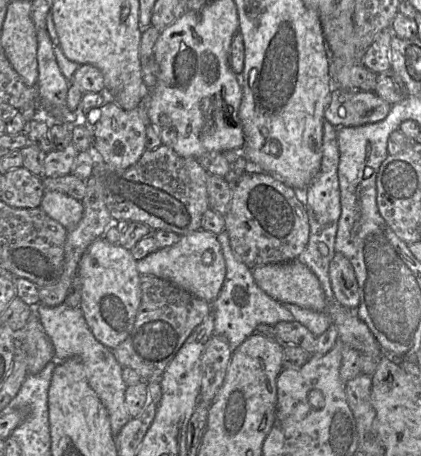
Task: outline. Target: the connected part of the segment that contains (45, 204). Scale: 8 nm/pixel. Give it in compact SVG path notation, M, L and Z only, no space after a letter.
M45 191L40 208L67 230L74 229L83 217L81 201L57 191Z

